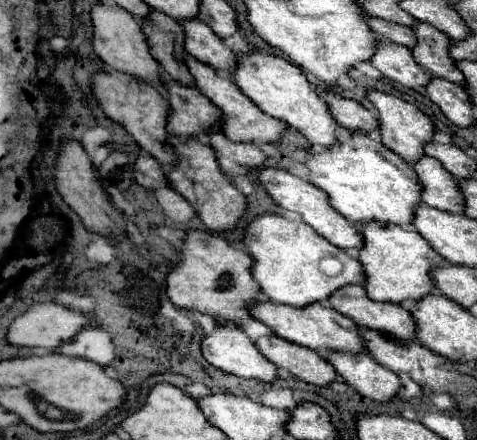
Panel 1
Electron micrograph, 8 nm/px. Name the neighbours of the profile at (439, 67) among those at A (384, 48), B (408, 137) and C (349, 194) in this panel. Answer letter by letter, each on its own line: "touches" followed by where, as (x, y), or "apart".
A: touches (419, 64)
B: apart
C: apart

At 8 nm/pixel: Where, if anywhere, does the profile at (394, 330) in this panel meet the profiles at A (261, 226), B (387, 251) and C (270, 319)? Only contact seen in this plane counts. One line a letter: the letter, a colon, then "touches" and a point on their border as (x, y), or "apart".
A: touches (340, 286)
B: touches (381, 300)
C: touches (342, 314)

